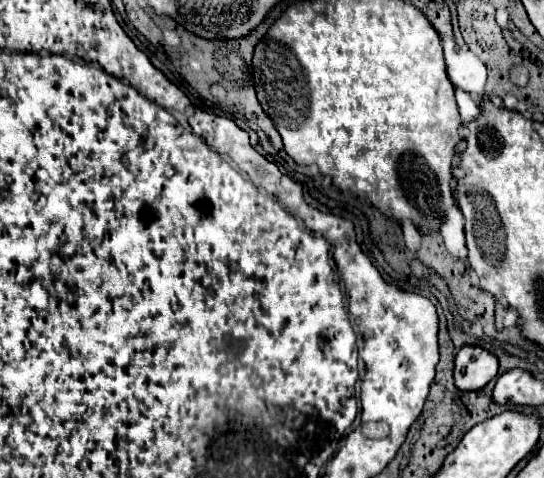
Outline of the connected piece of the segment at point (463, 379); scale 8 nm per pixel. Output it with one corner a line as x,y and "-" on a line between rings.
463,346
455,358
455,386
465,392
481,390
497,374
497,358
479,346

